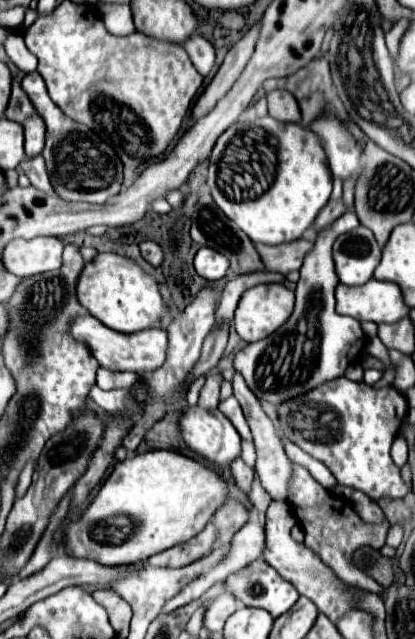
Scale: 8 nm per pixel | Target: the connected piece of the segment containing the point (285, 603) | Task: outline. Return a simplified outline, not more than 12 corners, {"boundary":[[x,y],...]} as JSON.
{"boundary":[[263,559],[229,575],[227,591],[275,619],[299,599]]}

